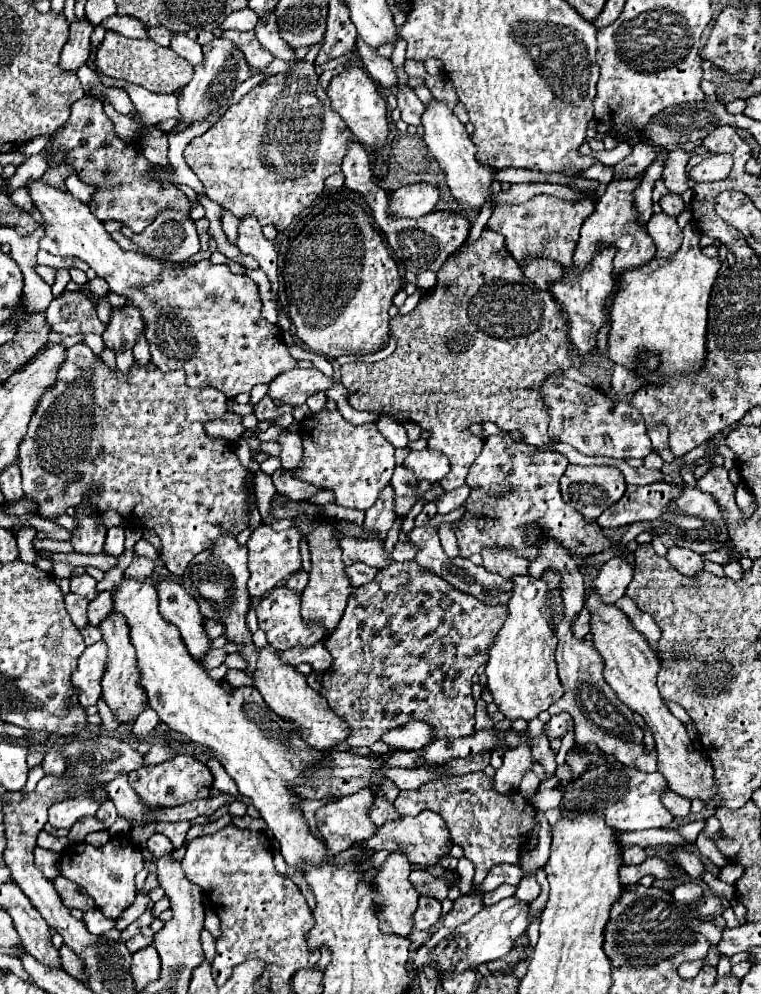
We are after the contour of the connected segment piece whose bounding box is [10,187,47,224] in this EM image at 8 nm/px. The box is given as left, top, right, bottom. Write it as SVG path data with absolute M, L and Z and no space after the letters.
M26 187L18 188L11 194L10 197L18 207L22 208L27 212L31 212L31 214L35 216L35 222L37 222L37 224L47 224L47 222L45 222L45 218L41 216L39 210L37 210L37 208L33 206Z

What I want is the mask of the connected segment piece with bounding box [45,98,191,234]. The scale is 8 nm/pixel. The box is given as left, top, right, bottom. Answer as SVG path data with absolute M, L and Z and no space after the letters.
M81 98L73 102L67 124L63 126L63 130L51 136L45 150L51 152L49 166L71 164L71 168L83 182L95 186L89 208L101 222L119 220L135 234L141 234L141 230L145 230L165 210L165 206L183 214L189 214L191 210L187 196L171 182L153 180L153 164L145 158L141 142L121 140L115 134L113 122L103 112L101 100L97 98Z

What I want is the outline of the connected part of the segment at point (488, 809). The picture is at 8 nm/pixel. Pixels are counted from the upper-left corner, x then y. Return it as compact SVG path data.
M483 770L461 778L437 778L425 782L417 790L403 790L393 802L403 816L417 816L423 810L437 812L445 818L451 838L463 848L465 858L473 862L473 884L480 884L497 864L519 864L519 852L535 828L535 808L519 792L499 794L493 788L493 778Z

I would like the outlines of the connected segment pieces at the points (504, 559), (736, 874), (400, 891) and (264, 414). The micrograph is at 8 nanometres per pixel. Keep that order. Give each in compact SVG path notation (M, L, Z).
M483 550L481 556L485 570L495 572L505 580L511 580L521 574L529 574L529 562L525 562L525 558L517 558L511 550L501 550L497 554L493 554L493 550Z
M731 862L731 864L727 864L725 868L721 868L719 880L721 880L721 882L727 882L727 884L733 886L733 884L743 876L743 870L745 870L745 868L743 868L741 864L733 864L733 862Z
M391 852L389 858L379 866L375 878L371 880L371 886L377 892L373 900L375 916L379 920L383 934L407 936L413 930L413 910L417 910L417 892L409 882L409 874L411 874L411 862L407 860L407 856L403 852Z
M265 394L265 396L261 398L261 402L257 402L257 404L253 406L253 414L257 416L259 422L263 422L263 420L269 422L269 420L277 418L279 414L285 414L285 412L291 412L291 410L293 410L293 406L289 406L289 404L285 404L285 406L275 406L269 394Z

